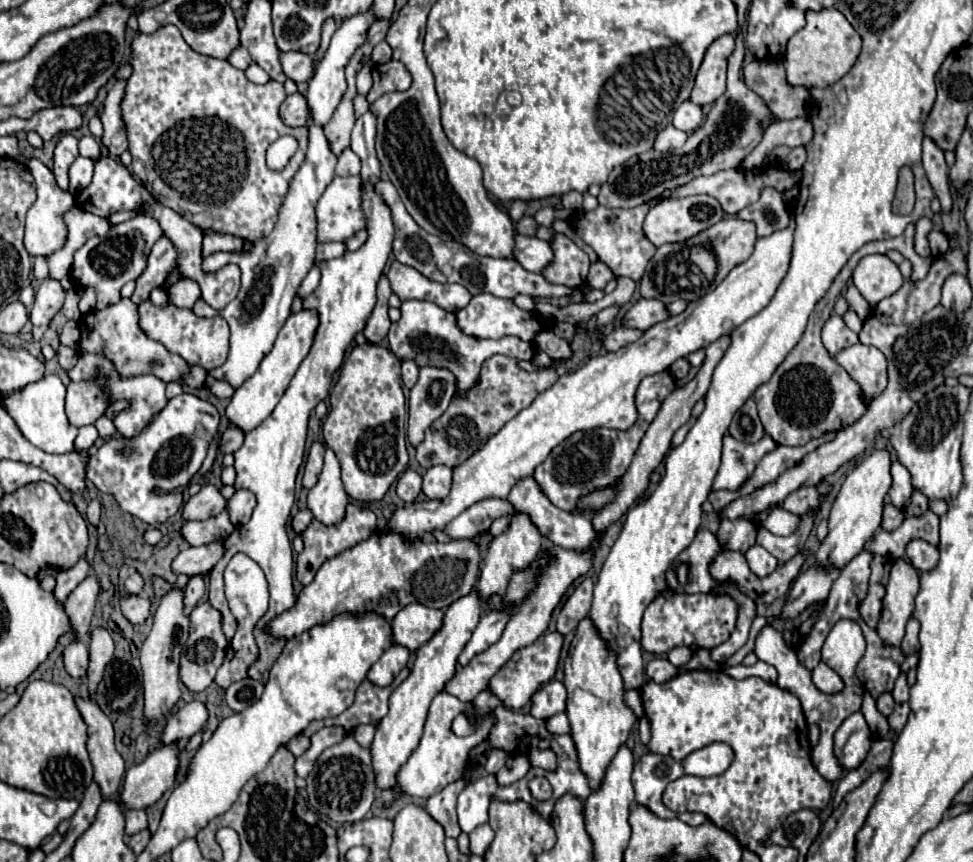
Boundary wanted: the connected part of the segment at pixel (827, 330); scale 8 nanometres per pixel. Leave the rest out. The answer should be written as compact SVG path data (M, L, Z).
M832 315L826 321L824 329L822 329L822 343L824 343L824 347L828 349L830 355L836 355L836 353L840 353L846 347L856 345L858 343L858 335L846 327L842 317Z

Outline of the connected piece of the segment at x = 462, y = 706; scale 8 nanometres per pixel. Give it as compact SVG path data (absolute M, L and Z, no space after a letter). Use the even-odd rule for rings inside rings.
M438 693L432 699L430 711L428 711L428 719L424 725L424 735L418 743L418 747L412 751L412 755L408 757L406 765L402 765L396 773L396 787L384 789L380 791L380 803L384 809L390 809L398 799L402 797L424 797L428 799L430 795L442 791L446 785L458 781L464 777L464 769L468 762L468 749L472 749L472 745L484 741L484 737L488 737L490 729L496 725L496 715L494 711L486 713L482 721L476 723L476 729L472 735L468 737L456 737L452 733L452 721L458 715L466 715L468 719L476 719L476 711L472 703L464 703L458 697L452 697L448 693Z

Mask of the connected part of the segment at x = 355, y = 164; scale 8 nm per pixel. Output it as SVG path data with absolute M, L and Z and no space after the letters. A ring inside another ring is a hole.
M346 149L340 157L338 157L338 165L336 165L336 175L360 175L360 159L352 153L352 149Z

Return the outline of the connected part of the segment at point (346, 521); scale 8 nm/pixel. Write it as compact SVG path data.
M348 503L346 517L344 517L338 525L326 527L326 525L322 525L320 521L312 519L312 523L308 525L308 529L302 533L304 551L298 555L298 563L296 563L296 577L298 577L298 581L300 581L302 585L308 585L308 583L314 579L318 567L320 567L326 559L332 559L332 557L336 557L338 553L350 549L352 545L364 541L364 539L370 537L374 531L376 531L376 515L374 515L370 509L352 505L352 503Z

